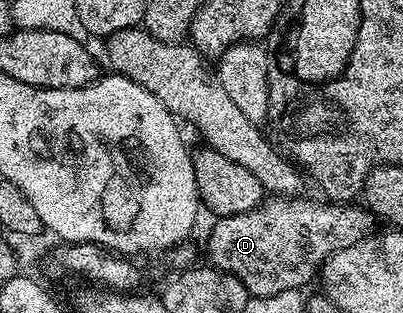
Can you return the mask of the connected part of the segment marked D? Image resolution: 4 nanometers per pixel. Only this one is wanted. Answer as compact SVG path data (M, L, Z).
M274 195L263 200L257 209L217 218L206 241L209 264L235 276L250 297L301 290L302 285L319 276L327 257L371 236L370 228L376 221L375 214L361 204L322 201L309 201L306 195Z

